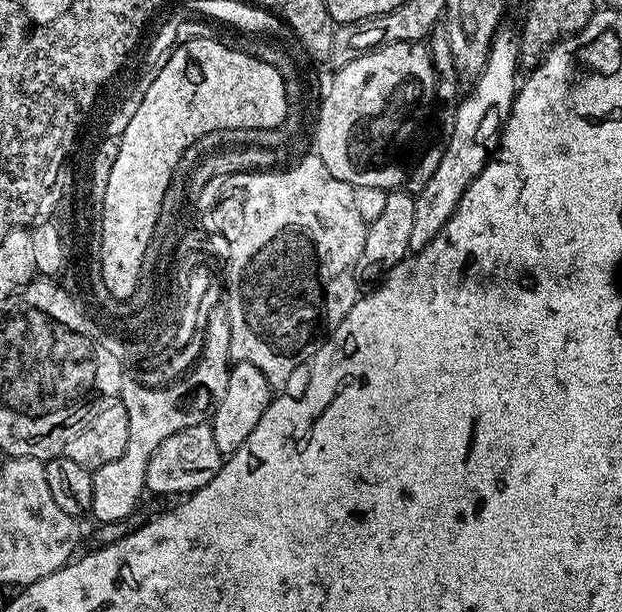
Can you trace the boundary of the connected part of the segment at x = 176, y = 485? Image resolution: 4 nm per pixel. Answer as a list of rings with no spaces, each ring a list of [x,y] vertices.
[[[210,424],[185,427],[169,435],[169,439],[165,439],[161,447],[157,447],[157,451],[149,453],[143,484],[148,494],[160,493],[163,497],[171,497],[174,493],[190,495],[205,487],[205,483],[209,483],[209,479],[217,475],[224,460],[225,455],[217,447],[217,439],[213,439]]]

